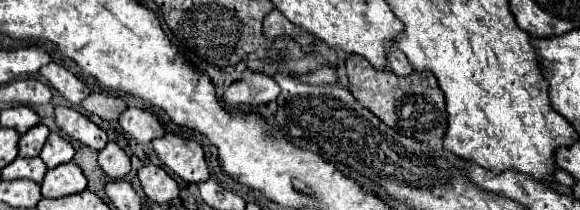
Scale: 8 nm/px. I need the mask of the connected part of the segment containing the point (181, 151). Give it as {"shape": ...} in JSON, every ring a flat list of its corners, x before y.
{"shape":[[165,133,163,137,153,141,153,149,163,161,163,165,167,165,183,181,203,183,209,179,205,153,199,143,183,139,175,133]]}

